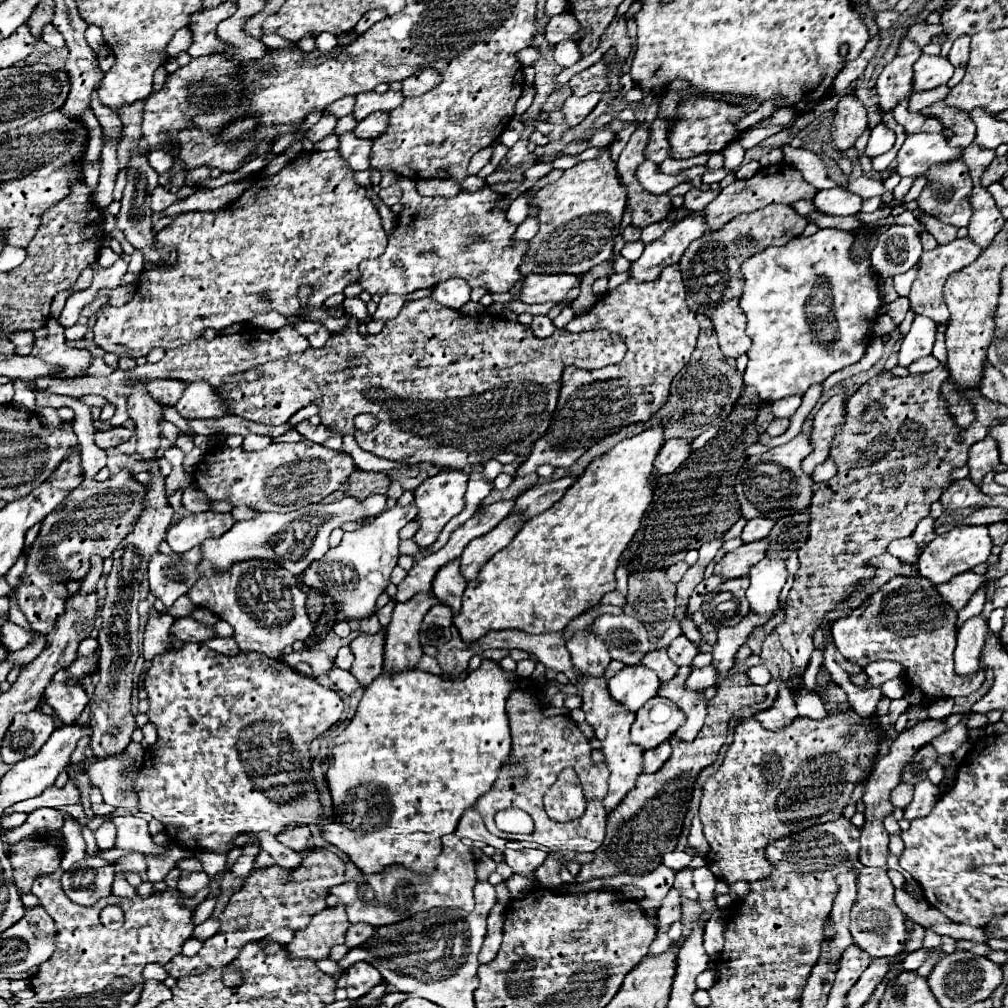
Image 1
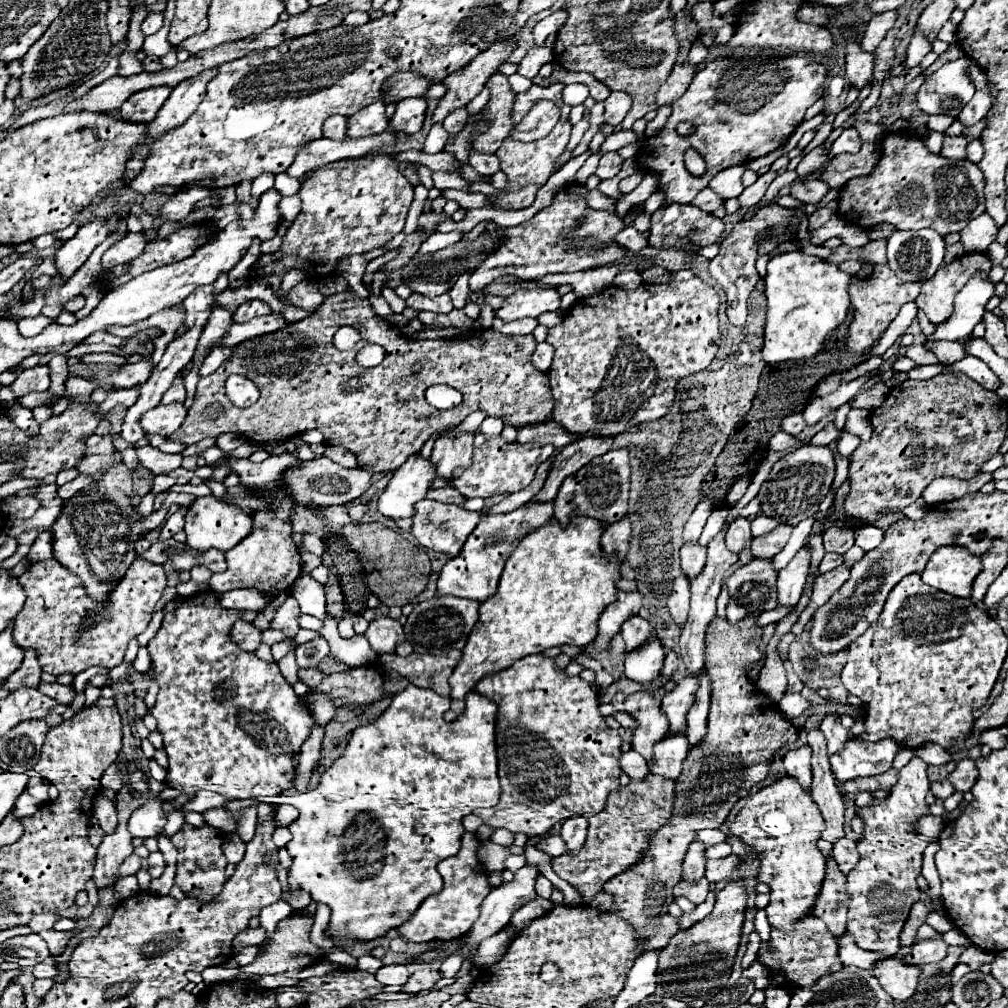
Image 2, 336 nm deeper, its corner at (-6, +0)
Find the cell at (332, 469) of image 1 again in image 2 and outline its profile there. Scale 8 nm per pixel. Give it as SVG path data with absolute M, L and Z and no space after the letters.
M319 457L313 461L303 461L299 469L289 471L289 475L285 475L285 483L289 483L289 489L293 491L297 503L303 505L315 503L319 507L327 507L327 505L343 505L361 497L371 487L371 473L361 467L345 469L327 457Z

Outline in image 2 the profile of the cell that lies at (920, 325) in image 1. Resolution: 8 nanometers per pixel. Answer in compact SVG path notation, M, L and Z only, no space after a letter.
M977 273L973 279L969 279L963 291L957 293L953 315L949 317L947 323L937 325L937 331L931 335L931 341L967 339L973 327L983 319L985 305L993 297L993 291L995 291L995 283L989 277L981 277Z

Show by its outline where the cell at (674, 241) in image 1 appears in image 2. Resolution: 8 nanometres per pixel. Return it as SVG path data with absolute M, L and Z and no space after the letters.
M767 171L767 173L761 175L753 185L745 187L745 191L739 195L741 207L755 207L755 205L763 199L767 187L771 185L771 181L773 181L775 177L777 177L777 171Z

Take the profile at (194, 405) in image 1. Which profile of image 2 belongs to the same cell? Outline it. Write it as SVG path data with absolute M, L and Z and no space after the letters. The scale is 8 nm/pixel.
M173 403L173 405L157 405L149 409L141 417L141 427L147 435L163 435L169 437L175 429L181 427L183 419L187 415L187 409L183 403Z

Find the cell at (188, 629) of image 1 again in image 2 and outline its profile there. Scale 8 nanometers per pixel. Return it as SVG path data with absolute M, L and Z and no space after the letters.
M237 621L231 631L231 639L237 641L237 645L245 651L257 651L257 647L261 645L261 629L257 629L253 623Z

